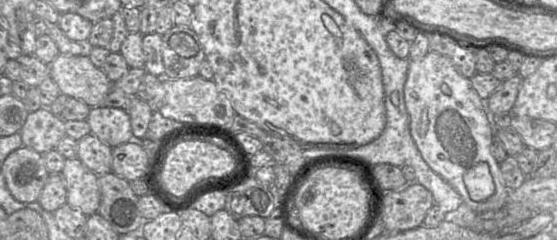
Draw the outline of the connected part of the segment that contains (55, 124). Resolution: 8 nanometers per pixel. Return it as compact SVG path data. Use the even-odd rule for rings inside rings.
M40 108L28 114L20 131L23 146L31 148L40 154L54 150L57 144L66 136L65 121L54 115L49 108Z

